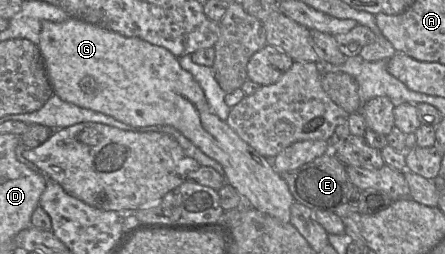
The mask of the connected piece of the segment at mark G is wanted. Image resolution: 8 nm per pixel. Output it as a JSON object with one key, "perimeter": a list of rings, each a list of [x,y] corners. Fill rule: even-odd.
{"perimeter":[[[68,18],[63,22],[44,21],[37,46],[54,94],[63,101],[106,114],[133,127],[174,127],[222,166],[225,182],[236,189],[244,198],[245,204],[281,222],[290,222],[290,209],[295,200],[284,178],[274,170],[269,159],[260,155],[226,121],[211,112],[199,83],[188,71],[181,68],[179,59],[170,51],[140,38],[126,37],[77,18]]]}

